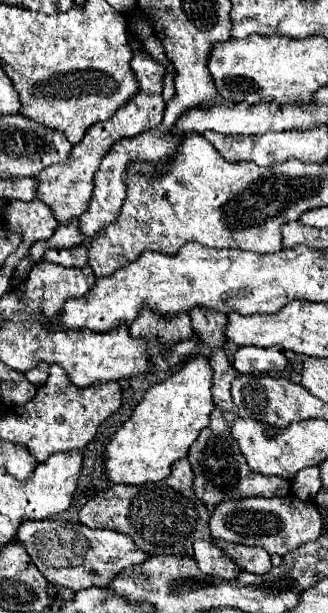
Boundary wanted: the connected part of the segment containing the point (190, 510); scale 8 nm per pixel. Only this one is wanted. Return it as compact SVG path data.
M178 459L172 465L170 477L144 483L144 485L114 485L96 497L92 497L80 509L80 523L92 529L114 529L132 537L132 541L150 555L192 555L192 543L196 539L210 539L206 505L194 493L194 473L186 459Z

